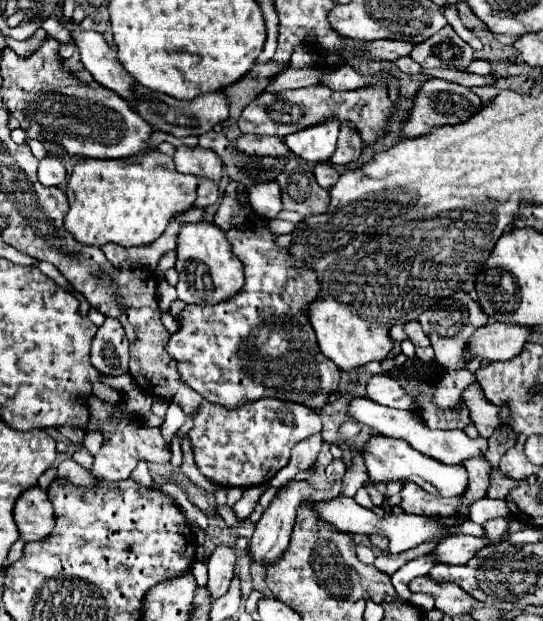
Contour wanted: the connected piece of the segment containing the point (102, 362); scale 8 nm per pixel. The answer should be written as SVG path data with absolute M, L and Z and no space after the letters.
M107 318L97 330L91 346L91 362L103 376L123 376L129 372L129 342L115 318Z

